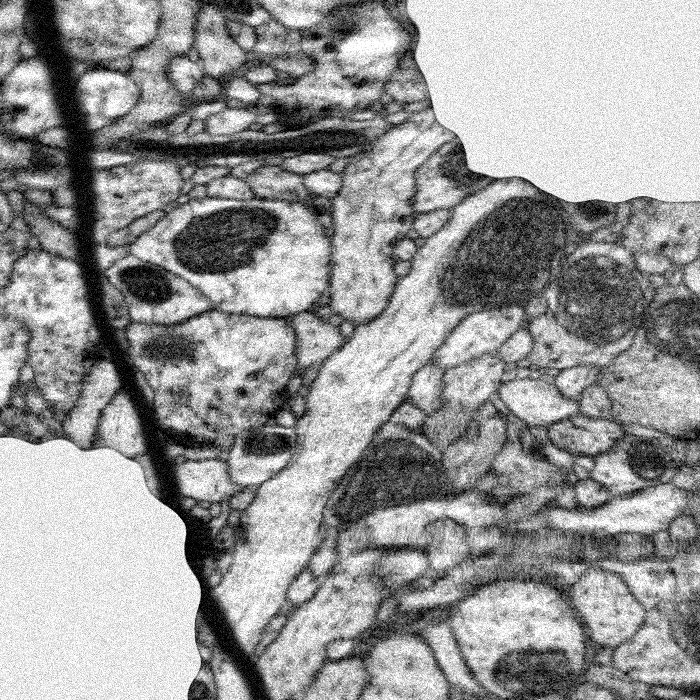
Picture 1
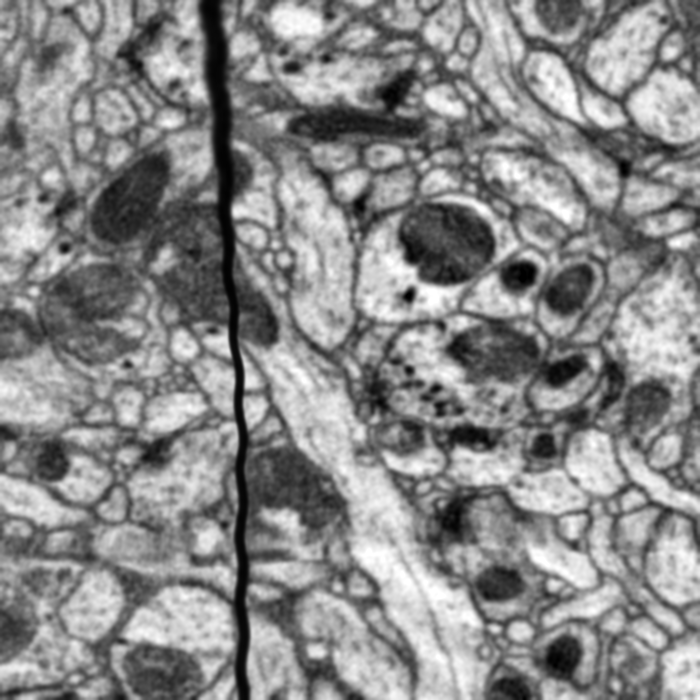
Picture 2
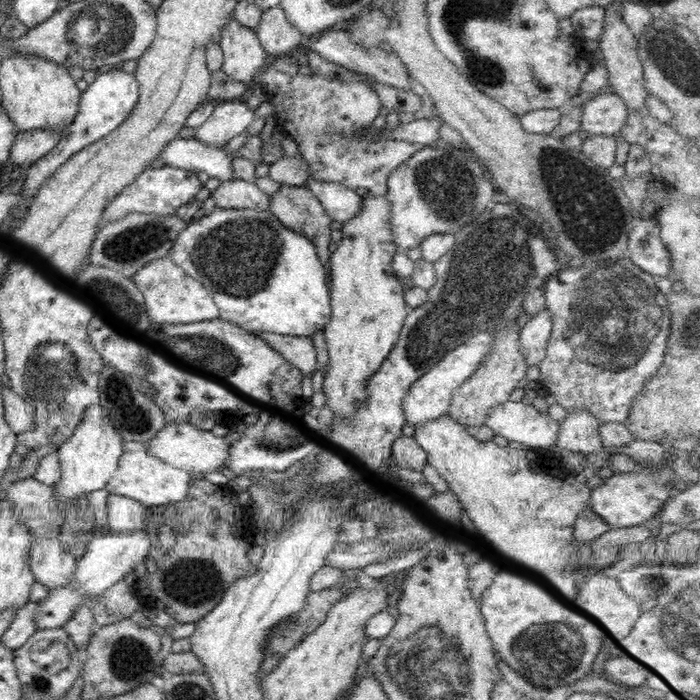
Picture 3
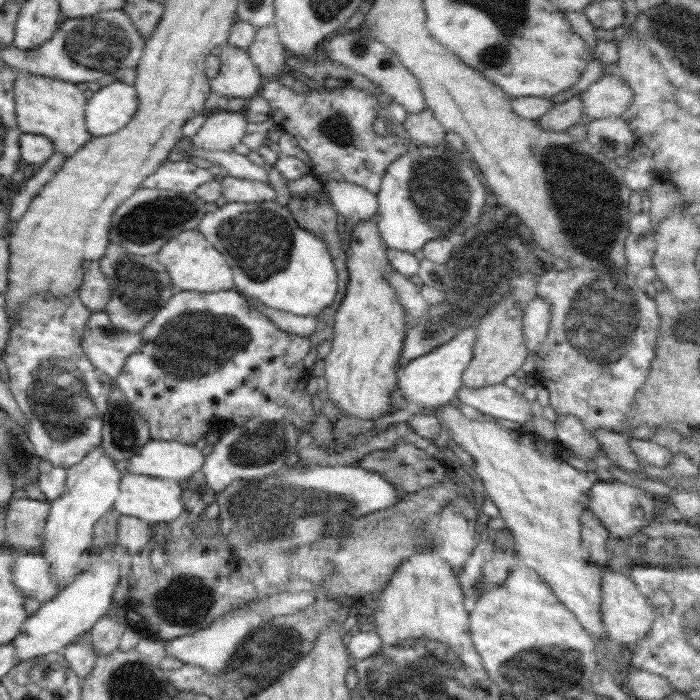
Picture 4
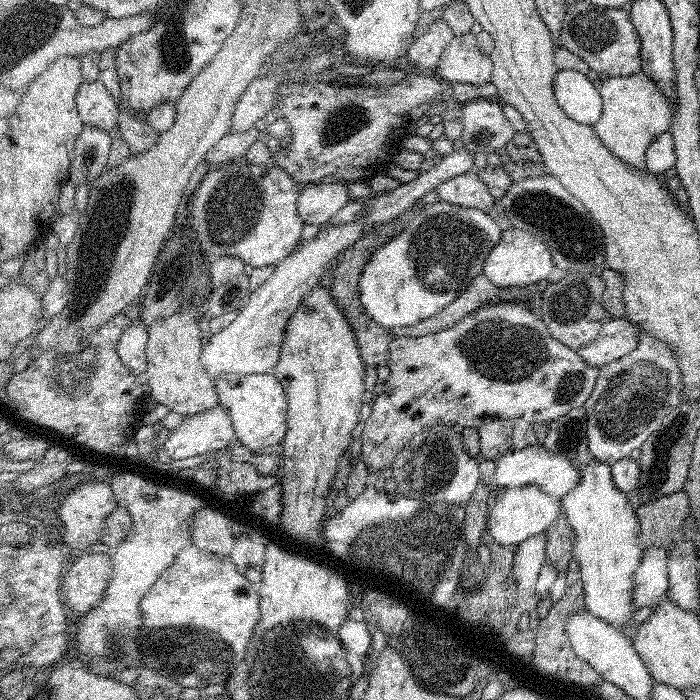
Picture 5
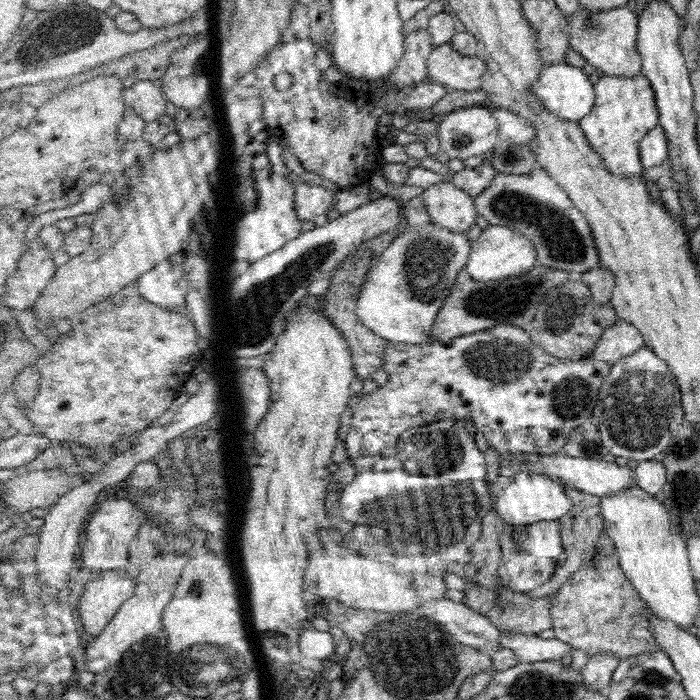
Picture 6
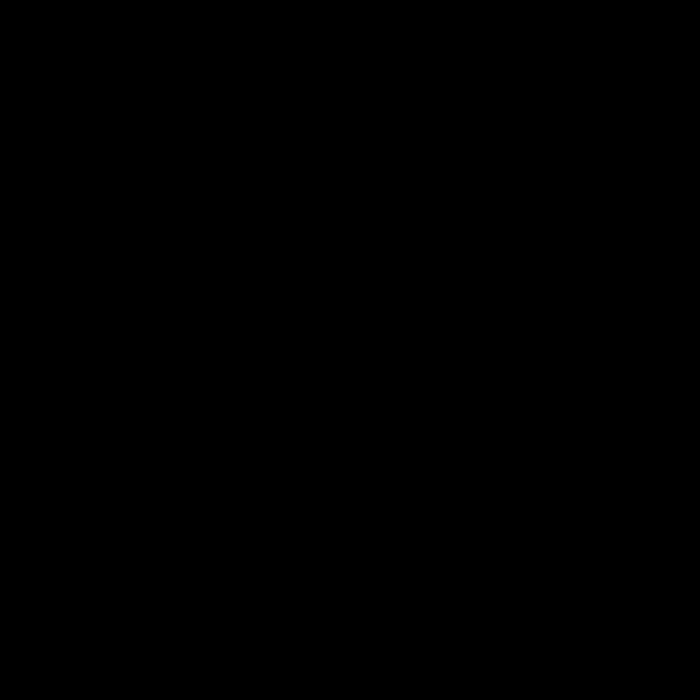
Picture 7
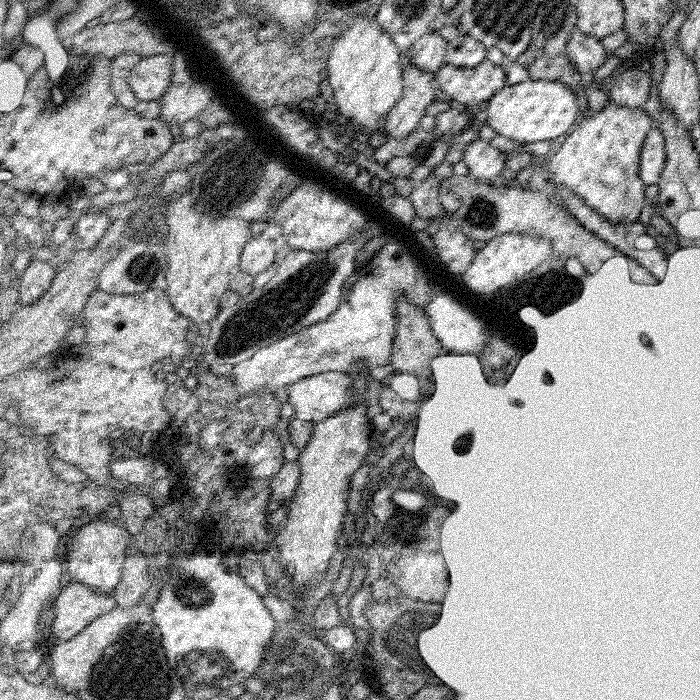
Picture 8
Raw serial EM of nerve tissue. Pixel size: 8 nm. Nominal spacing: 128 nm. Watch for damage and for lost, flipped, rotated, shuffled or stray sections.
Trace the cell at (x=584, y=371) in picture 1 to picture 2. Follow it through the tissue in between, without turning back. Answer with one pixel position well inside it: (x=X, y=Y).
(x=128, y=401)

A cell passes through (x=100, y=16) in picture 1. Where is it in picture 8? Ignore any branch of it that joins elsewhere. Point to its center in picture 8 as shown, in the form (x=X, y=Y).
(x=631, y=90)

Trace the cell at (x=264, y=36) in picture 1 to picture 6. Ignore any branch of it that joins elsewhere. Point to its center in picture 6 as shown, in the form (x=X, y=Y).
(x=412, y=70)

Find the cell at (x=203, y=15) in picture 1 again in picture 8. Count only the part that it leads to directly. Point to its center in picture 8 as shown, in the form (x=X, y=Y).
(x=484, y=82)

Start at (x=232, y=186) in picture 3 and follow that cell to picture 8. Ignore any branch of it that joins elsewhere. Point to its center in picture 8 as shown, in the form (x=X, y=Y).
(x=457, y=251)

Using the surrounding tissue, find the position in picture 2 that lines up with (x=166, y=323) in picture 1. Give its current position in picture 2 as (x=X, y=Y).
(x=499, y=326)

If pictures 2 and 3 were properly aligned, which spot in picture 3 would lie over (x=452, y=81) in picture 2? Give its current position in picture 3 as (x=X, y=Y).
(x=230, y=96)

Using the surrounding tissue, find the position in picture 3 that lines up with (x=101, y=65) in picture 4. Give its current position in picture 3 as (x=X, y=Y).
(x=98, y=55)

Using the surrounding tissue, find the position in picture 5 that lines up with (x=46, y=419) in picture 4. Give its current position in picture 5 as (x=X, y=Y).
(x=647, y=411)

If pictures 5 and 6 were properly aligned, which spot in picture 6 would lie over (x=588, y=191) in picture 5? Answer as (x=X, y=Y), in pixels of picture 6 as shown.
(x=572, y=185)

